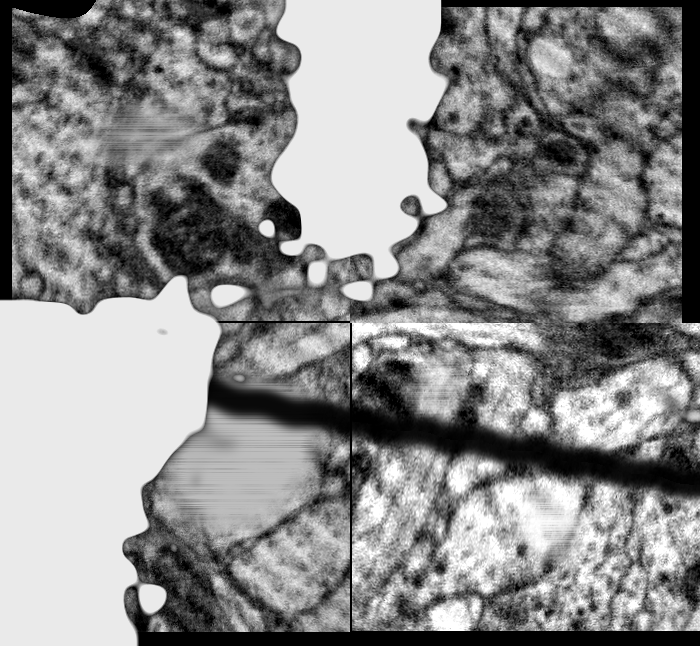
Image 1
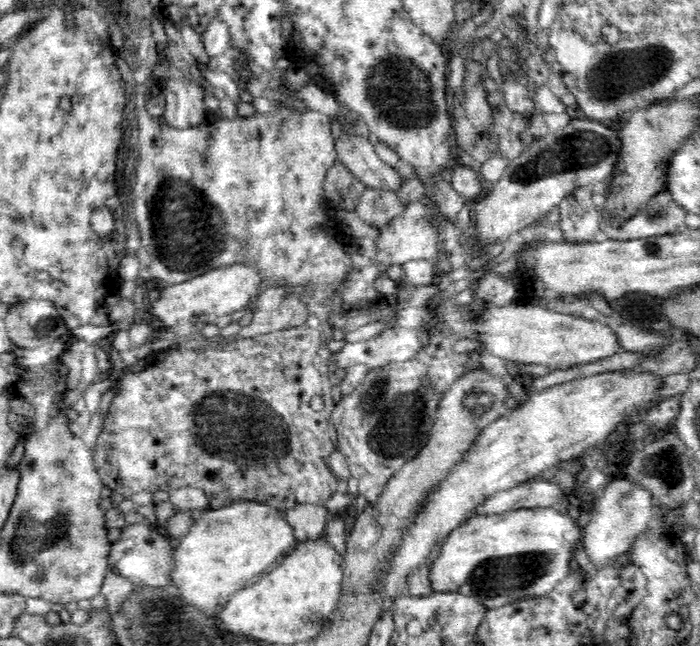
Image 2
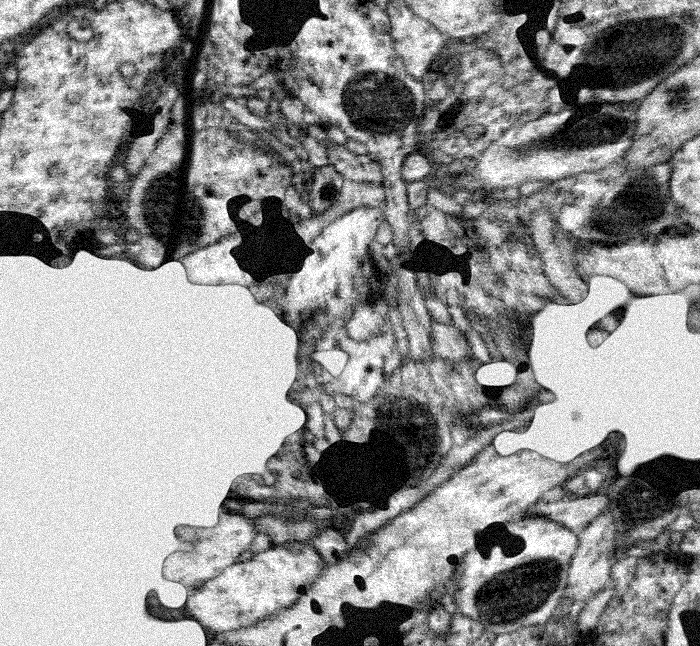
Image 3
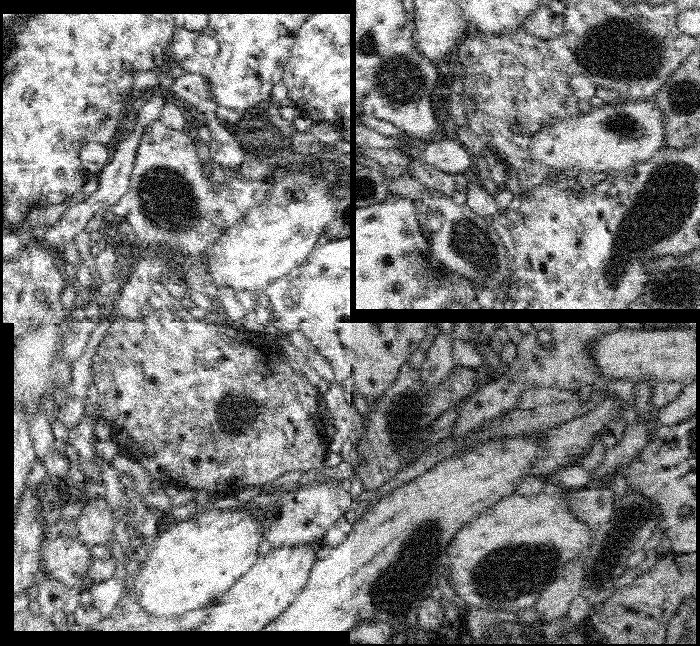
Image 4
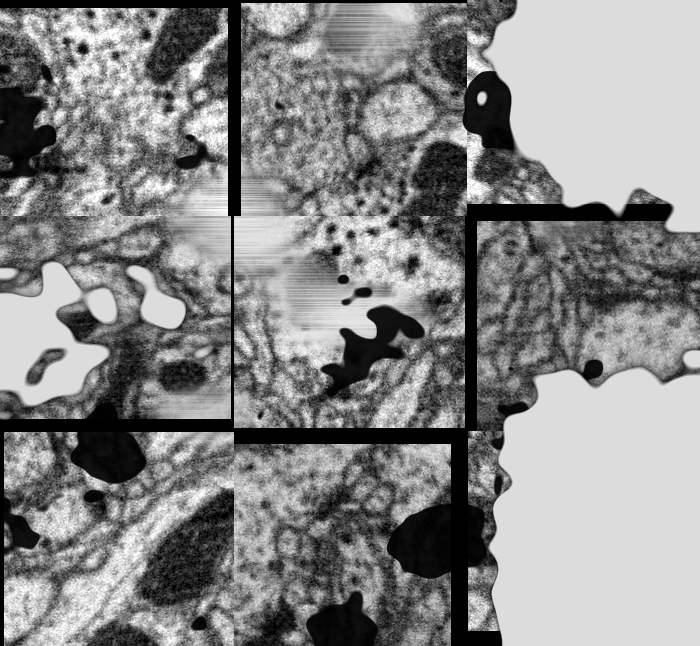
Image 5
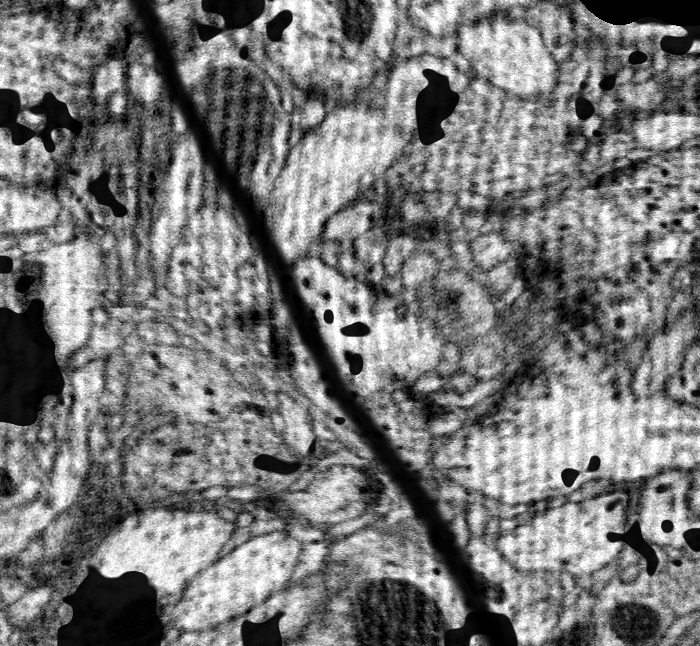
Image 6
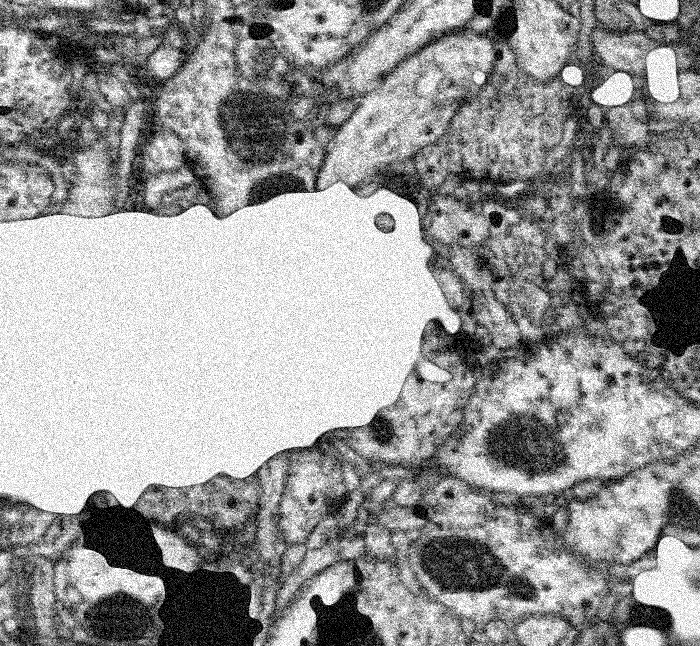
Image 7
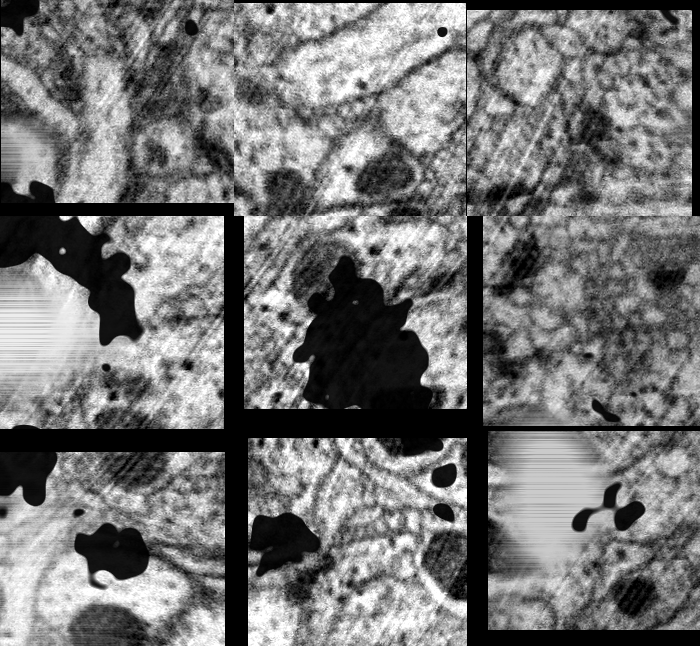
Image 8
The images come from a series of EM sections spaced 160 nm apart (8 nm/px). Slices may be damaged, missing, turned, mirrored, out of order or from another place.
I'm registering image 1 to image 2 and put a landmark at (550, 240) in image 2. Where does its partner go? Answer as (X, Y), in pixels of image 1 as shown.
(523, 251)

